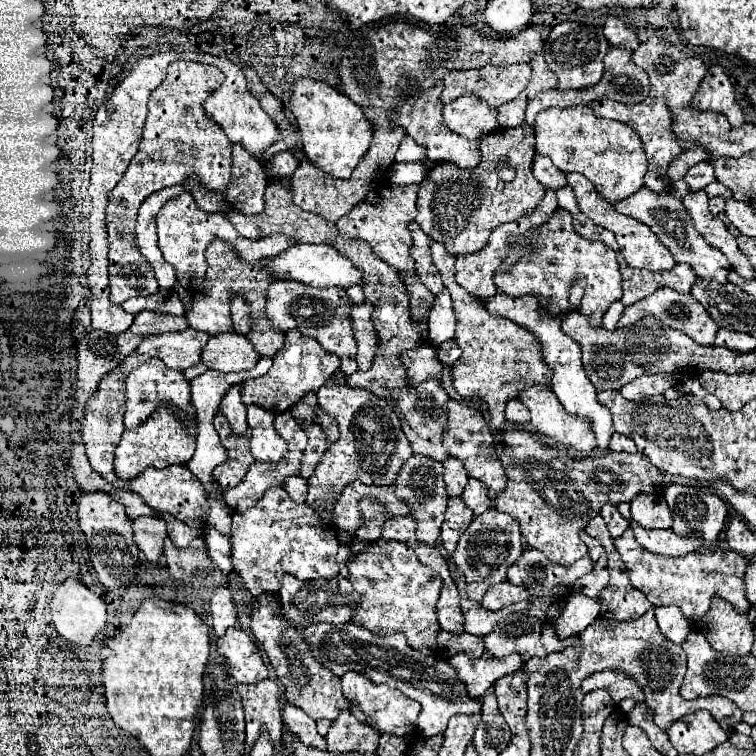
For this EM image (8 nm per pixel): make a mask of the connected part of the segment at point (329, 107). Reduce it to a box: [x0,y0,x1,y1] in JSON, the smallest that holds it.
[289,79,373,179]

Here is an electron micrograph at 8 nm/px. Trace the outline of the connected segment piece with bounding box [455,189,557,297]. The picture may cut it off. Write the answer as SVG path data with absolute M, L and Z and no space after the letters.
M547 189L545 197L541 199L541 203L529 213L529 215L523 215L521 219L513 221L513 223L501 223L501 227L495 227L493 229L493 235L489 237L489 243L479 251L479 253L473 253L473 255L457 255L457 261L455 261L455 281L467 291L471 293L473 297L493 297L497 293L497 287L493 283L493 275L497 269L511 269L513 263L531 251L531 247L527 245L509 245L513 237L523 237L529 233L529 229L533 227L539 227L543 225L551 213L557 209L557 199L555 199L555 191L553 189Z

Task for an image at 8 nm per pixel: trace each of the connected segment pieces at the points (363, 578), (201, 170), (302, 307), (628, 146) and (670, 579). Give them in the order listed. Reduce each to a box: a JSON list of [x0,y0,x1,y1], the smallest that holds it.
[[349,539,443,655],[105,61,231,305],[267,281,357,375],[535,105,647,203],[615,527,749,621]]

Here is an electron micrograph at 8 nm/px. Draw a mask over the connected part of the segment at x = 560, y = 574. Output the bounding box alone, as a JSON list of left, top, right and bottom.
[507,549,591,597]

